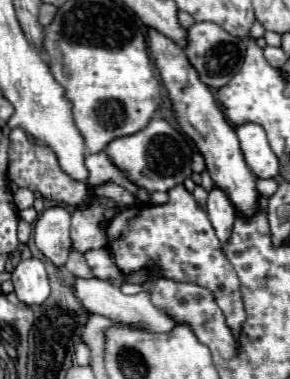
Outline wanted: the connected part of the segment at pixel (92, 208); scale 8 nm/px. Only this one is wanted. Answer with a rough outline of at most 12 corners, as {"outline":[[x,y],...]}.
{"outline":[[116,183],[90,189],[72,215],[72,247],[106,247],[106,223],[134,197]]}

